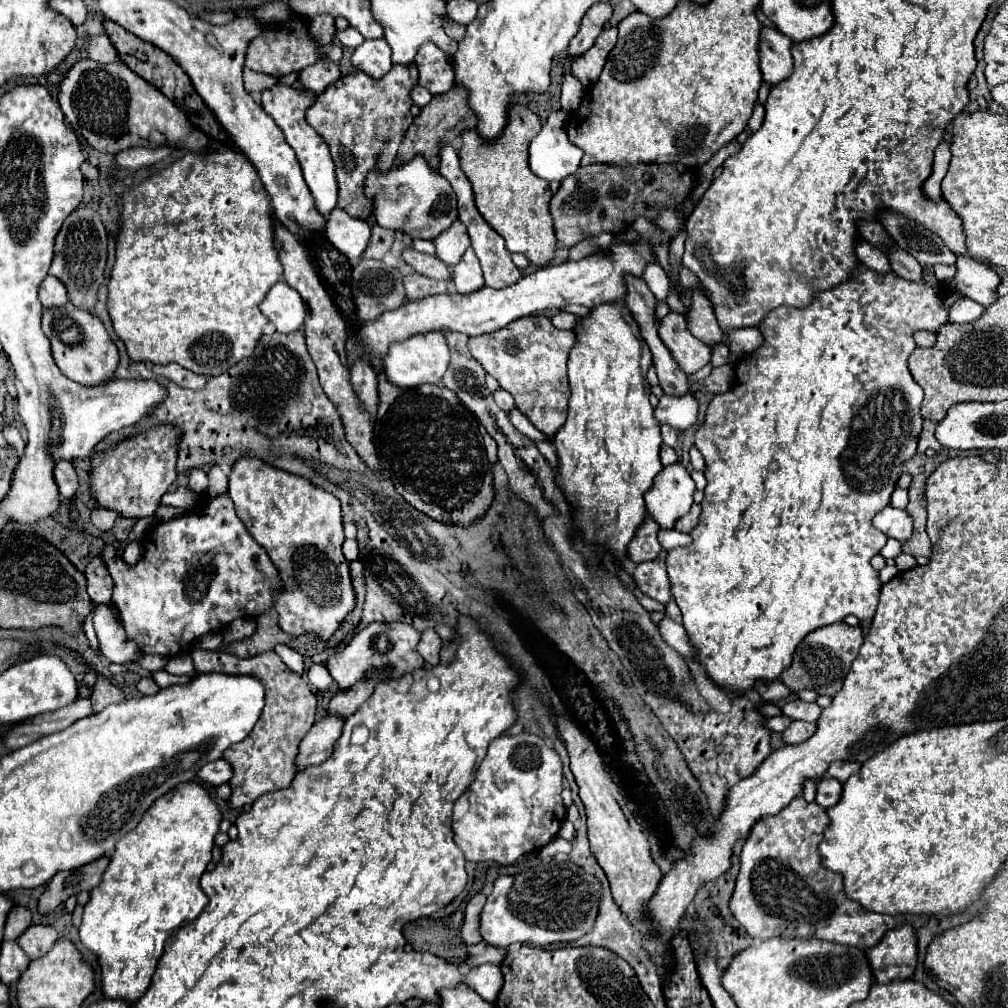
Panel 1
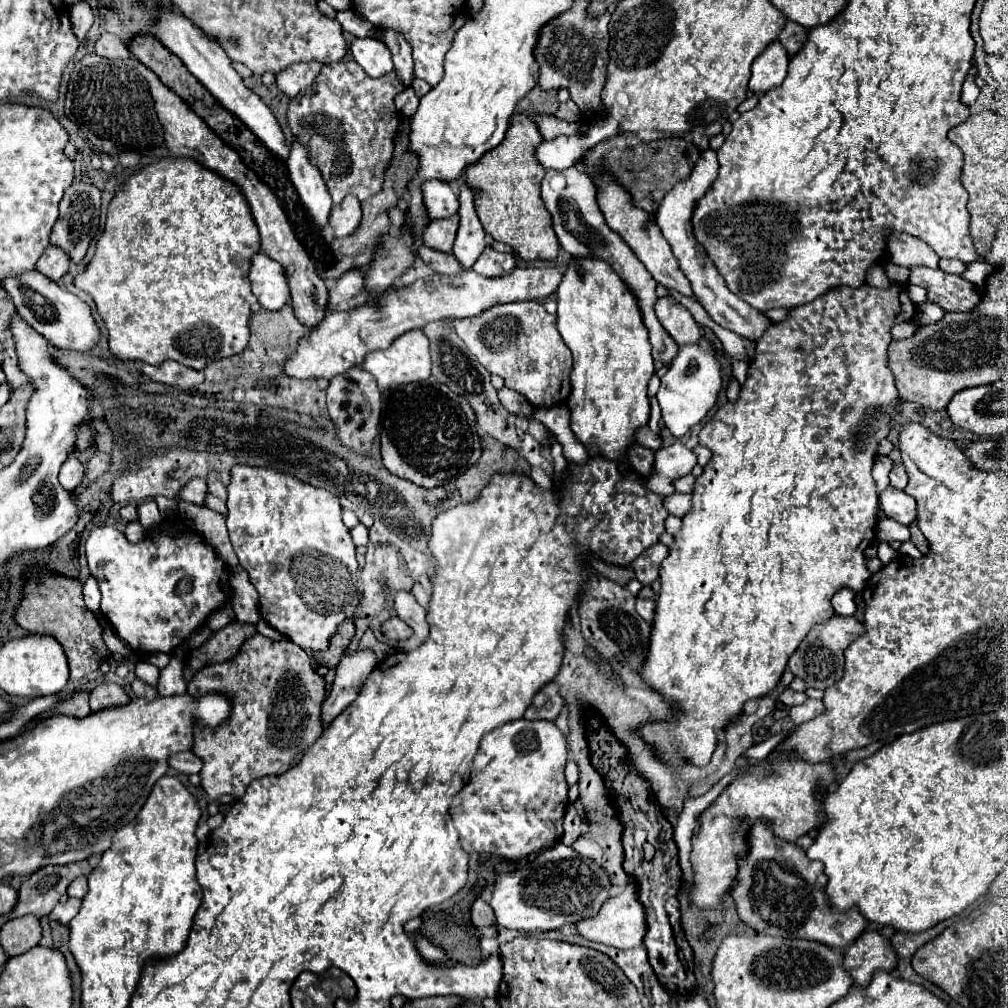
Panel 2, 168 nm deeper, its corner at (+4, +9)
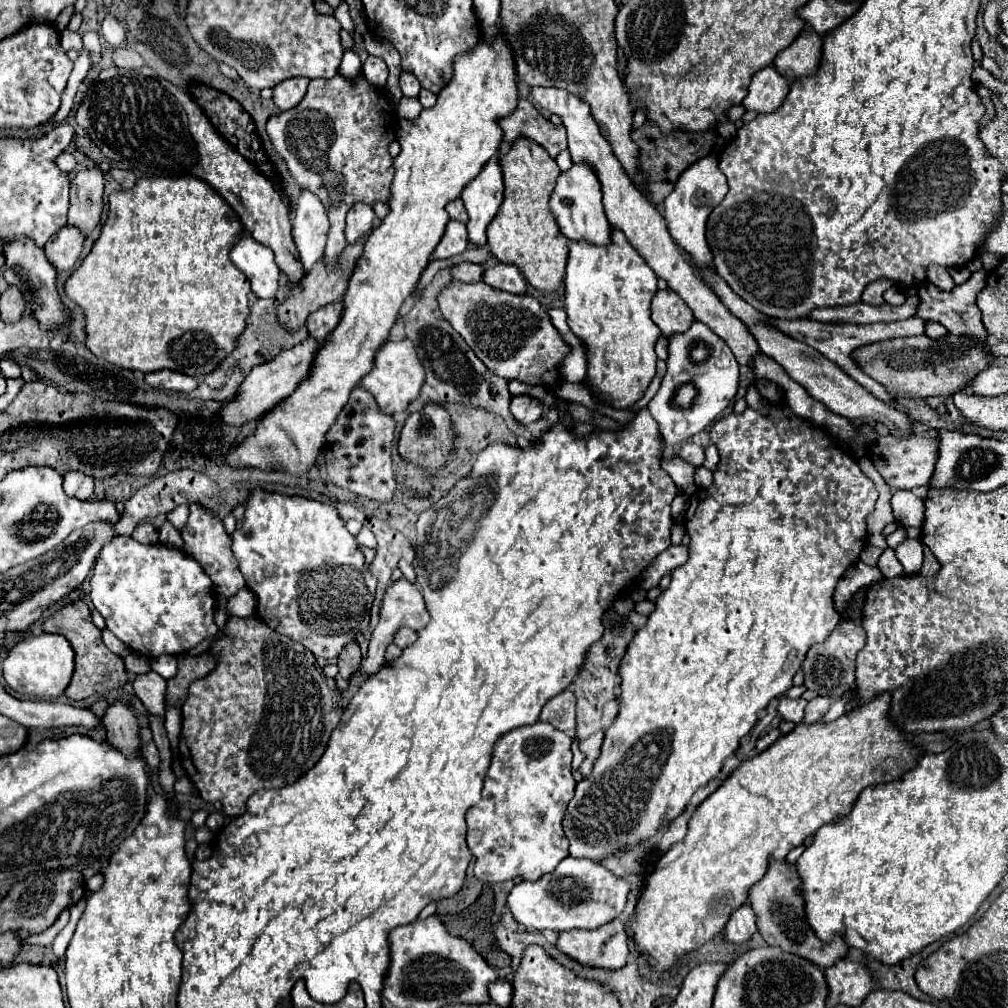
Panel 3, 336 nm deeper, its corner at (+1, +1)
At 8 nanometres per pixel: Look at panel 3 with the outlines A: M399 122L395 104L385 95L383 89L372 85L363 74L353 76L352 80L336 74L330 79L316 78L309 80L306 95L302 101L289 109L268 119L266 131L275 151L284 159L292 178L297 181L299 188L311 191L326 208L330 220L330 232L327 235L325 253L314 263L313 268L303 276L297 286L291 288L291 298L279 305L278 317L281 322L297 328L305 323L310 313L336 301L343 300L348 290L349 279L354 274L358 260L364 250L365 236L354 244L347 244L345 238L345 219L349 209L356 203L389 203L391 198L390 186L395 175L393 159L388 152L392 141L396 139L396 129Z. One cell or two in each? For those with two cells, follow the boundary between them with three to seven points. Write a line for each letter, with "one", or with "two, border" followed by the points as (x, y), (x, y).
A: two, border (347, 244), (331, 262), (327, 261), (323, 255)

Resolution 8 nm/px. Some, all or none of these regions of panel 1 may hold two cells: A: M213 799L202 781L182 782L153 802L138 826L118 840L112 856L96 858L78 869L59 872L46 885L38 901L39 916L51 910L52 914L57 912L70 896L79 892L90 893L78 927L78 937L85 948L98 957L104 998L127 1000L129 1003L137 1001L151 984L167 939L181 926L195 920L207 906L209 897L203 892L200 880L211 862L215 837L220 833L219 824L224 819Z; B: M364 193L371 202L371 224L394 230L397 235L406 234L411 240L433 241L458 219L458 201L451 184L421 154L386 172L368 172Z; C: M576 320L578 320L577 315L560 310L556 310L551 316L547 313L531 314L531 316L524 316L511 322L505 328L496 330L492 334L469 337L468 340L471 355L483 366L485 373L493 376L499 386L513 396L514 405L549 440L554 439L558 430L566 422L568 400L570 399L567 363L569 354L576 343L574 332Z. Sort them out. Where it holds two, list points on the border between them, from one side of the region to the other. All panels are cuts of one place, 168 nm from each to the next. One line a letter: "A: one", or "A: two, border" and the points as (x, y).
A: two, border (110, 857), (100, 879), (90, 892)
B: one
C: two, border (550, 316), (550, 321), (556, 327), (573, 330)

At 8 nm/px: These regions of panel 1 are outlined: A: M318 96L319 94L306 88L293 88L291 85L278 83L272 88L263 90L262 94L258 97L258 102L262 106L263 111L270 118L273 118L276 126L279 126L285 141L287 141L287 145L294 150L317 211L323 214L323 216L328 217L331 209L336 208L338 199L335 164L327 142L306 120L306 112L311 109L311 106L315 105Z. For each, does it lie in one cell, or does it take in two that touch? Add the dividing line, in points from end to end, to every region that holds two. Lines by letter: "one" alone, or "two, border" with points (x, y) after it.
A: one

